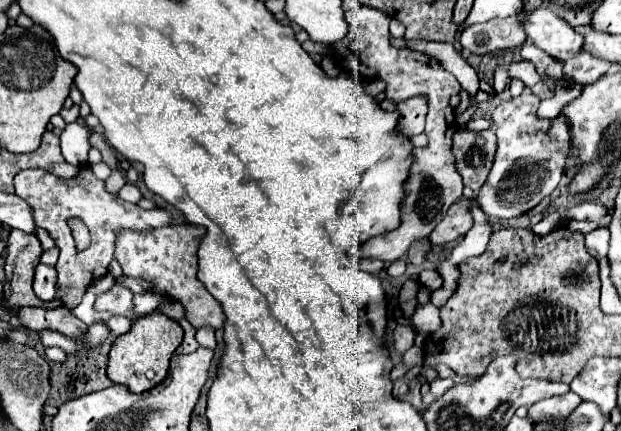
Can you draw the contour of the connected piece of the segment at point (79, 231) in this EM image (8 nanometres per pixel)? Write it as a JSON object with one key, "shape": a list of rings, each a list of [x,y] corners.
{"shape":[[[70,218],[68,226],[72,230],[72,236],[74,236],[74,242],[76,242],[76,250],[78,252],[86,250],[88,244],[90,244],[90,232],[88,232],[88,228],[82,224],[80,218]]]}

